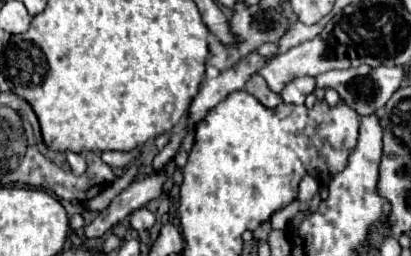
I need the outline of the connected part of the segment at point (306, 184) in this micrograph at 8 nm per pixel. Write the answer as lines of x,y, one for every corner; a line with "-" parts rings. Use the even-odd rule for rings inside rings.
306,175
306,177
300,181
300,193
298,193
298,201
300,201
300,203
310,201
310,199
312,199
312,197
318,193
318,187
320,187
320,183
318,183
314,177

